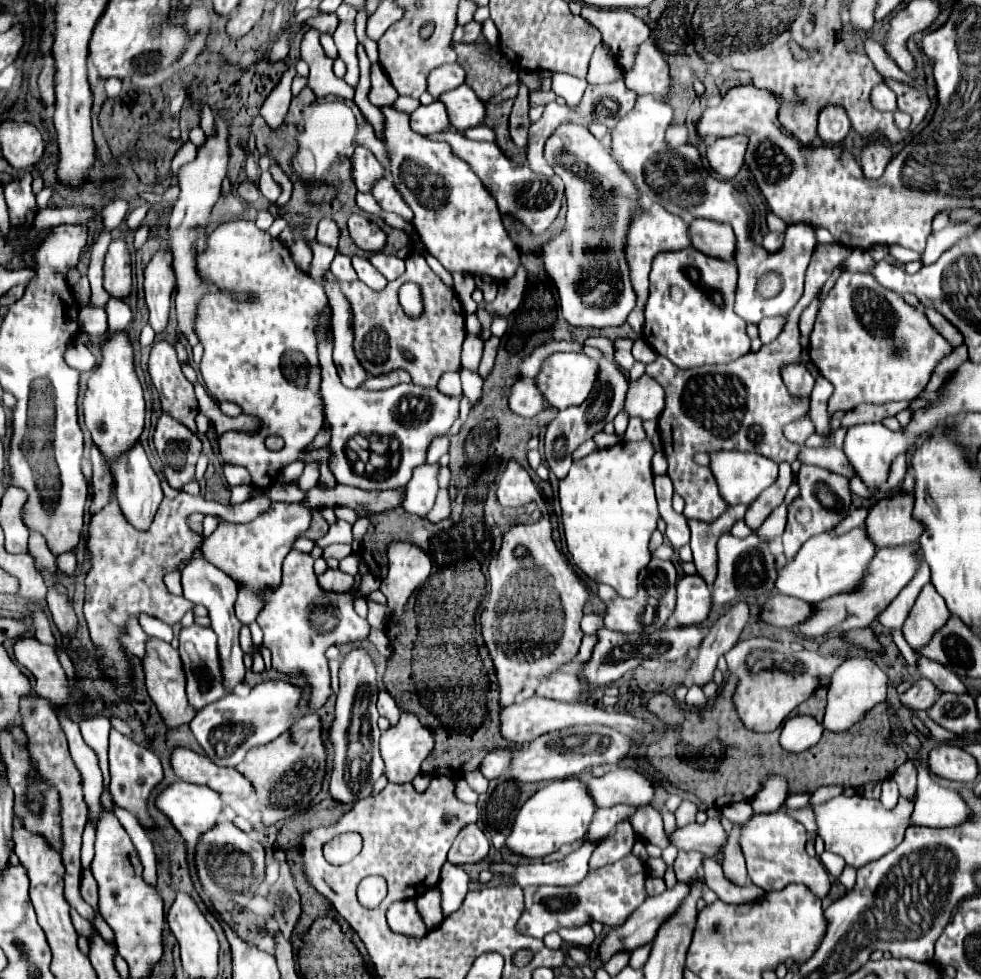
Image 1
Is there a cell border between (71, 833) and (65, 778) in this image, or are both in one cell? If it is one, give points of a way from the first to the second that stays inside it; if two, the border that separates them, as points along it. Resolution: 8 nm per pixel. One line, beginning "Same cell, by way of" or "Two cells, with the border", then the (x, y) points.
Same cell, by way of (71, 791)

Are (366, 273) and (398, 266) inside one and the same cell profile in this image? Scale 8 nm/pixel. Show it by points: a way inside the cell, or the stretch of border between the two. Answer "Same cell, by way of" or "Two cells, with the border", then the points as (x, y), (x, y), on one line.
Two cells, with the border (367, 259), (379, 271), (379, 274), (384, 275), (384, 277), (387, 277), (387, 280), (389, 280)

